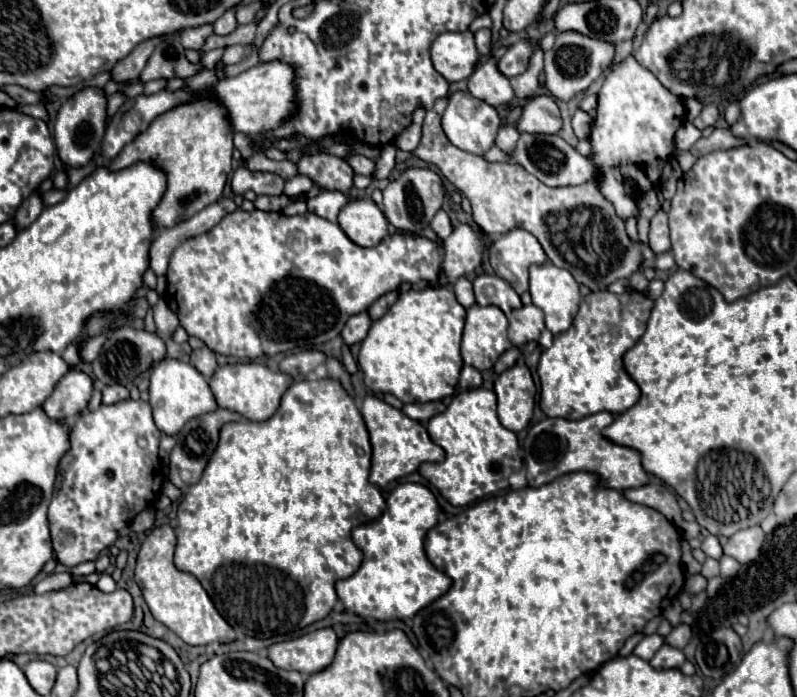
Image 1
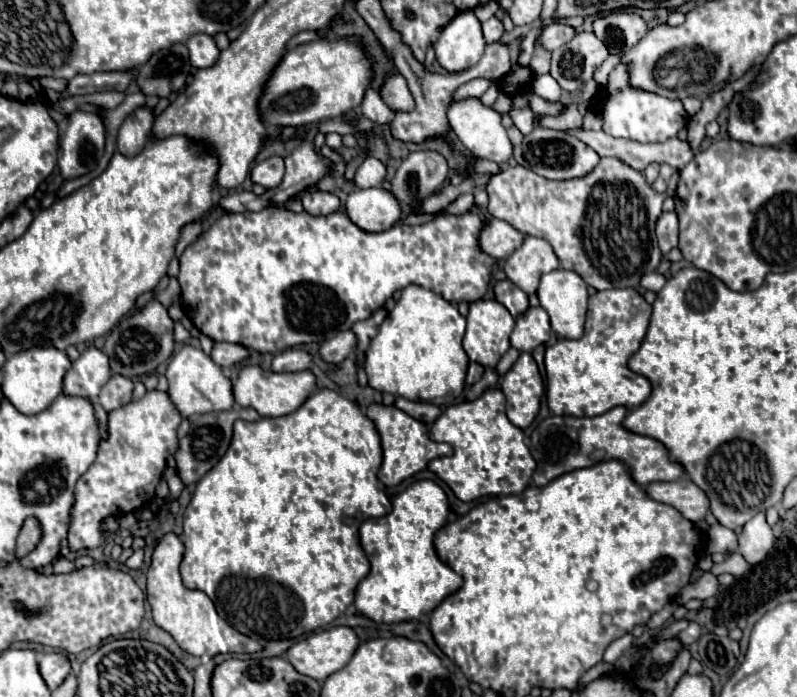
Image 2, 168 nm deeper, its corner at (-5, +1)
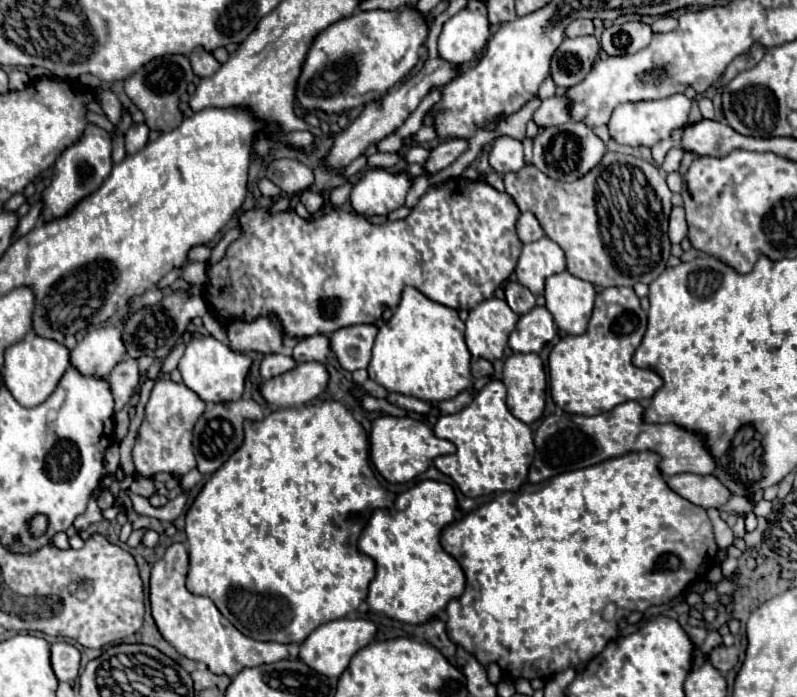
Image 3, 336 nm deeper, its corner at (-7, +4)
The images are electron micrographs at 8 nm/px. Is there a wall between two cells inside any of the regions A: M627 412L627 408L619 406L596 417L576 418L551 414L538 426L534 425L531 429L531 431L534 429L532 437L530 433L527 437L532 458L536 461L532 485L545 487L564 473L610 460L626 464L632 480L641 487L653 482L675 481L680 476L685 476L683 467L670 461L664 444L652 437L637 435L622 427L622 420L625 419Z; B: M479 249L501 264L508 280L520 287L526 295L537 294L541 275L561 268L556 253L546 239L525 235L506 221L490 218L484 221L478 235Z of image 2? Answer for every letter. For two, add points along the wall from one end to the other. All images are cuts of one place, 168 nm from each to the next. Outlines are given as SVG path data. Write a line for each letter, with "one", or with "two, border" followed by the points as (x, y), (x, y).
A: one
B: two, border (525, 235), (522, 238), (522, 242), (501, 264)

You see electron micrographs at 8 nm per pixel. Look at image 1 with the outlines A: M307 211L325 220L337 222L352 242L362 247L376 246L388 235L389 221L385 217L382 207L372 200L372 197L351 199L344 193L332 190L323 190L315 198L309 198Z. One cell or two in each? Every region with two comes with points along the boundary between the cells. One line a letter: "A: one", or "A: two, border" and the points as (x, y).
A: two, border (351, 200), (338, 212), (337, 221)

